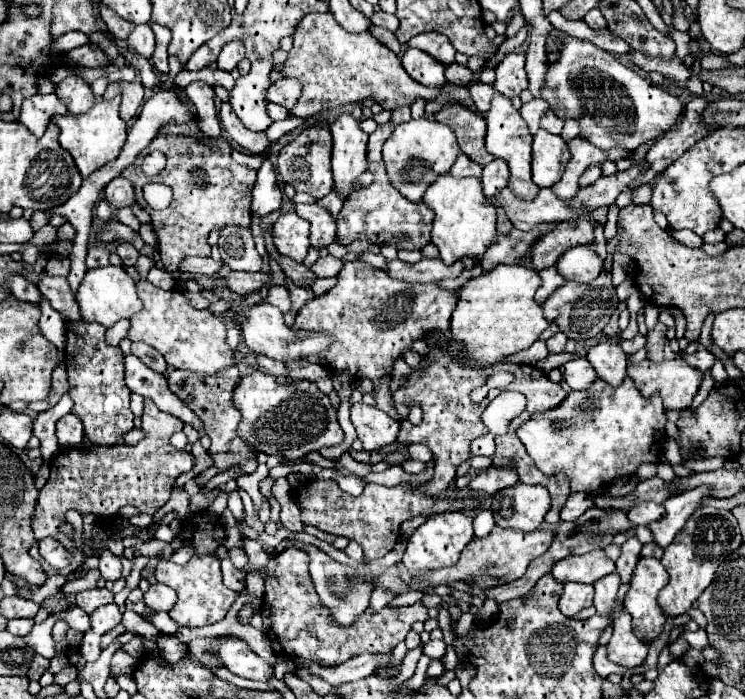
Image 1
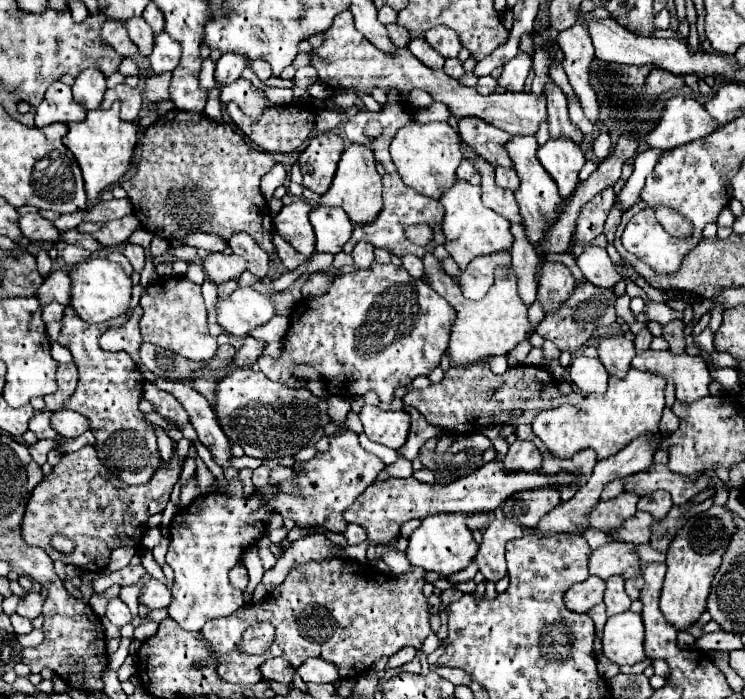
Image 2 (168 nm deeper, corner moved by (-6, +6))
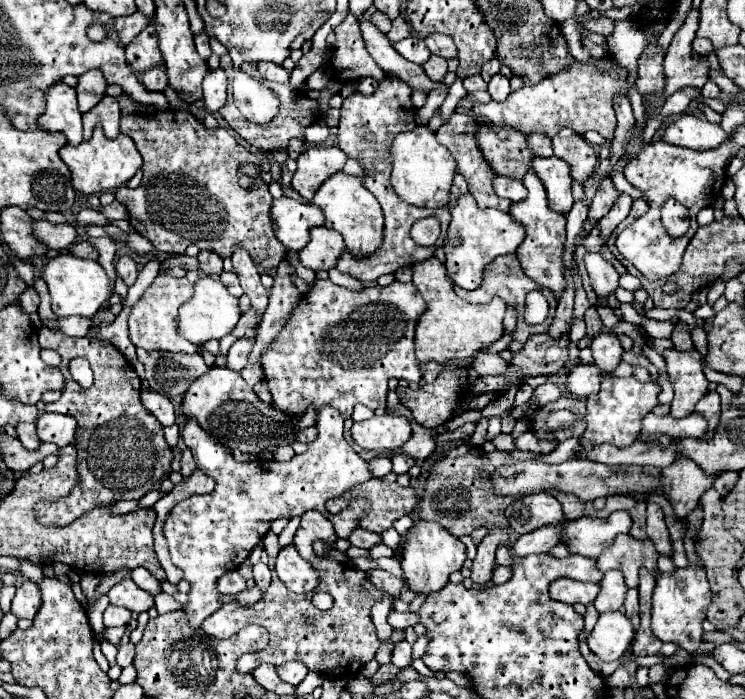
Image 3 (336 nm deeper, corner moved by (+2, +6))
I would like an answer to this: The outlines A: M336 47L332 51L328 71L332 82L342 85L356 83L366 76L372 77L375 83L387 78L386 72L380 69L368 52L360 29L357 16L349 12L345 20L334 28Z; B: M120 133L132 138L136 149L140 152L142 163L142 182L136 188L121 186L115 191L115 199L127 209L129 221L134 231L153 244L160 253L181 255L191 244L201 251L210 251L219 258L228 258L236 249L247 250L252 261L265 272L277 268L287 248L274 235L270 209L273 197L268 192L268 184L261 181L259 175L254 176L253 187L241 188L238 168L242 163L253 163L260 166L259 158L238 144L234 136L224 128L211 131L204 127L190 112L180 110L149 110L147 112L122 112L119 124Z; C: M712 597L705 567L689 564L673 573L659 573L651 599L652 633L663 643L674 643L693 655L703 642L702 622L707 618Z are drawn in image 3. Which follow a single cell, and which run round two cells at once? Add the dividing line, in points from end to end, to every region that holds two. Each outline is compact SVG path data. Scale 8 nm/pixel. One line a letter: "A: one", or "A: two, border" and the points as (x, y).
A: one
B: one
C: one

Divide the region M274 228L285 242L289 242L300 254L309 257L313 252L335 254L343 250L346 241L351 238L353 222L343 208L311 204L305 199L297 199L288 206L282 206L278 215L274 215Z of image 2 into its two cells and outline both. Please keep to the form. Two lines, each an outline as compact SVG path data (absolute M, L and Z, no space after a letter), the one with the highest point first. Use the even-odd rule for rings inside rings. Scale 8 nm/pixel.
M295 198L288 206L282 206L273 219L274 228L280 237L307 257L315 252L315 232L309 220L312 208L313 204L305 199Z
M314 204L309 220L315 232L316 253L336 255L351 238L353 222L343 208Z

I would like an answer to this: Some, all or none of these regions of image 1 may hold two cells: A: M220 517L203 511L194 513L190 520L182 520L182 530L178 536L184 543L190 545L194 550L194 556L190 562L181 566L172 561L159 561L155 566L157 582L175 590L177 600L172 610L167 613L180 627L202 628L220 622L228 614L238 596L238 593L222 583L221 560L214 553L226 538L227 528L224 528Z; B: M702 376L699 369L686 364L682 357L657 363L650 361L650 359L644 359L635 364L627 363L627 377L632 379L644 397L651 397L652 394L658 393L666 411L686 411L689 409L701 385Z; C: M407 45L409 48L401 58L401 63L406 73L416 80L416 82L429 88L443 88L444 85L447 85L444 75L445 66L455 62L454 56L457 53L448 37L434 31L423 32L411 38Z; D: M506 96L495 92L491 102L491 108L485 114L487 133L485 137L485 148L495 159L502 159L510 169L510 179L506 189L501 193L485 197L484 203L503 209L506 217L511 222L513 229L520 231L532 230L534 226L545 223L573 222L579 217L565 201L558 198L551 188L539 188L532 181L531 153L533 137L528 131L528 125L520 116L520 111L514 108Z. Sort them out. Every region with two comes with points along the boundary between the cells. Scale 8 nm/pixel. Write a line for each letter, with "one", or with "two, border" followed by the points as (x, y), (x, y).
A: one
B: one
C: two, border (409, 47), (417, 47), (445, 65)
D: two, border (507, 186), (518, 197), (527, 200), (533, 199), (541, 189)

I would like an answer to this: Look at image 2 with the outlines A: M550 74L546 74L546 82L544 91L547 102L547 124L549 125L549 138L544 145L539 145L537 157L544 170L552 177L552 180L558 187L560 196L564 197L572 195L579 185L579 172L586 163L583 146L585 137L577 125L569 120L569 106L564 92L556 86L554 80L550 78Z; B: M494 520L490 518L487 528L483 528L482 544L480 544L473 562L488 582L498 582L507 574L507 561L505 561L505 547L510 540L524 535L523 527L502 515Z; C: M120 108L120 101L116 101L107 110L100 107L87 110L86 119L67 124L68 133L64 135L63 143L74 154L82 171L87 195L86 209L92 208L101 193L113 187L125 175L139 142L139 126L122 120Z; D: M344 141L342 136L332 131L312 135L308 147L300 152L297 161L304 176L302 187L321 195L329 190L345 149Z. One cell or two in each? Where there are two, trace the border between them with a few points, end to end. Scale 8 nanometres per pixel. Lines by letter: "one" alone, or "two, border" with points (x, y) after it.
A: two, border (551, 137), (568, 138), (581, 145)
B: one
C: one
D: one

